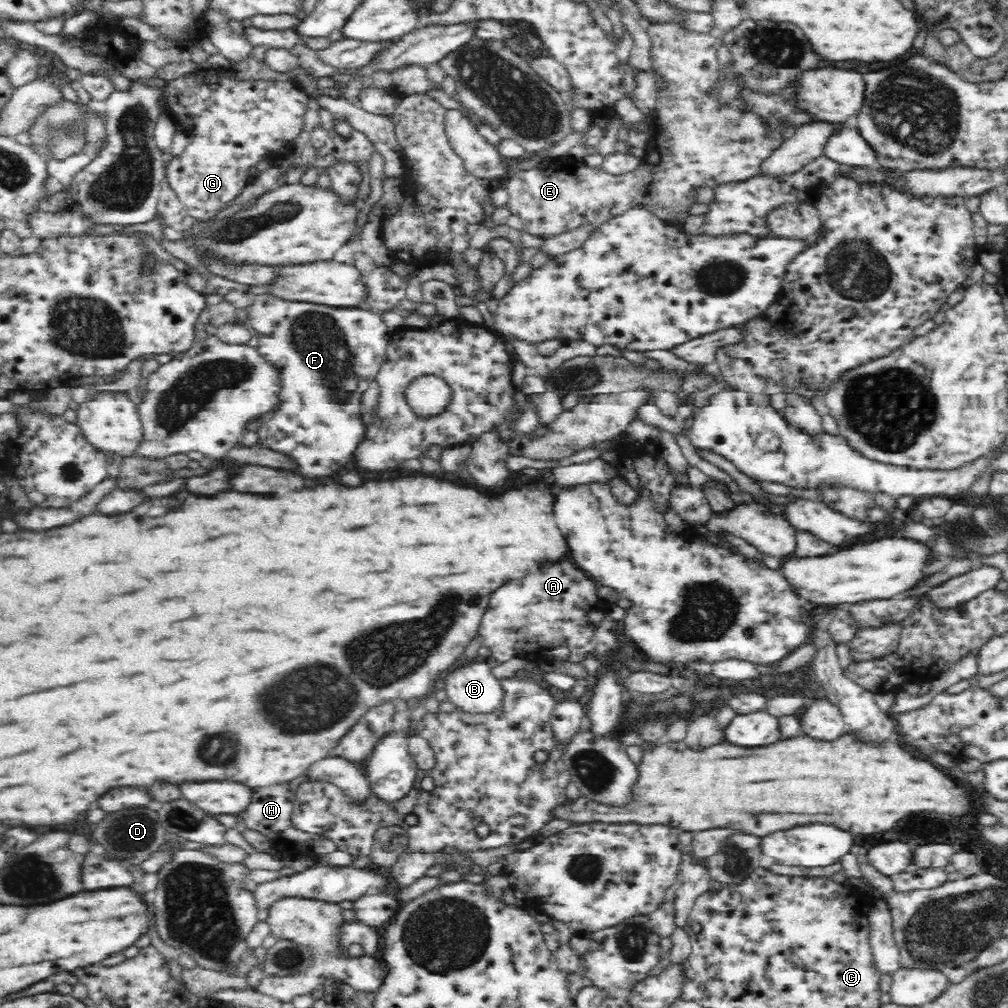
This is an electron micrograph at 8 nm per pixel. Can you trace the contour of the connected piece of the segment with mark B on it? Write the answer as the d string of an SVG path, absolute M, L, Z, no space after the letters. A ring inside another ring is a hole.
M470 662L449 670L439 685L440 696L470 713L487 713L503 699L499 680L484 662Z

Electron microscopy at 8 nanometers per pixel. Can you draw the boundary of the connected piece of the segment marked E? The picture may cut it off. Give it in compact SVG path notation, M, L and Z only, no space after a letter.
M678 21L651 23L646 31L651 40L651 59L656 69L668 83L664 92L658 93L654 108L654 135L645 150L639 170L612 176L601 167L588 168L579 160L564 160L560 168L537 168L512 172L504 179L503 186L508 191L510 200L507 206L511 214L522 220L523 229L534 236L547 238L575 229L580 225L594 225L598 228L607 220L626 212L638 203L646 205L654 215L668 224L680 226L688 216L688 208L694 201L690 194L703 187L714 188L718 184L740 182L759 174L759 164L772 154L784 140L784 131L766 131L761 118L750 113L742 104L735 102L728 108L719 107L710 90L718 80L718 59L716 52L722 46L723 39L718 32L694 31Z

